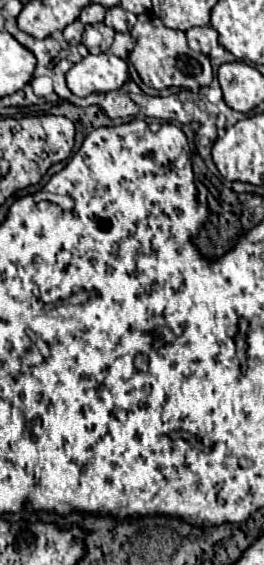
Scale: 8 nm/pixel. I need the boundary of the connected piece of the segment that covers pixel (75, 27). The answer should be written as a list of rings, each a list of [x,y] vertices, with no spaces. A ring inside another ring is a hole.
[[[76,19],[72,25],[68,25],[66,29],[64,29],[64,39],[72,45],[72,47],[76,47],[78,43],[80,43],[80,37],[82,37],[82,31],[84,31],[84,25]]]

